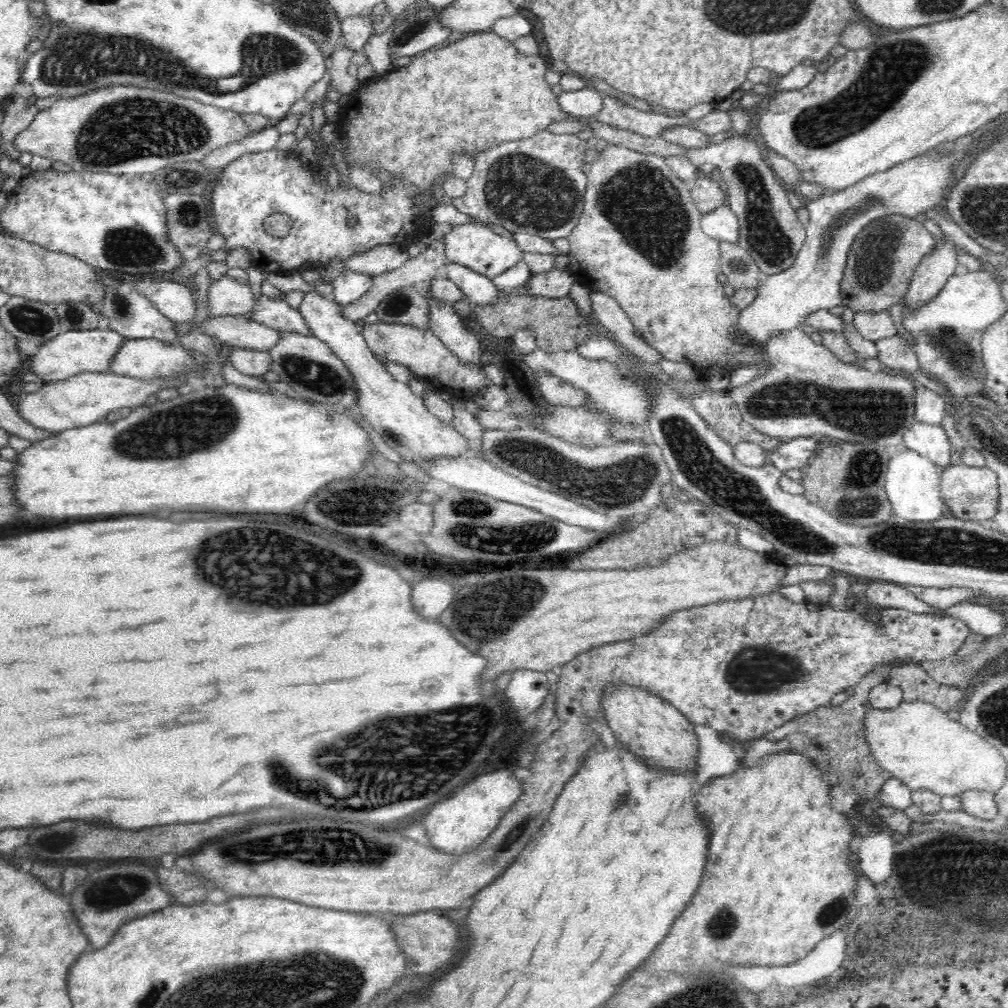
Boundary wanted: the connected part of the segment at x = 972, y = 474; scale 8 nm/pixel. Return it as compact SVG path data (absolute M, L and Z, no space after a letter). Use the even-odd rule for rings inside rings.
M948 465L941 472L941 494L944 503L952 513L963 521L990 520L997 512L1000 493L997 487L997 475L992 469L971 465Z

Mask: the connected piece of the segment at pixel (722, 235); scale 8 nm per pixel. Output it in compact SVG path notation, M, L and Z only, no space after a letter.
M724 205L703 214L701 228L709 238L736 243L739 238L740 223L733 210Z

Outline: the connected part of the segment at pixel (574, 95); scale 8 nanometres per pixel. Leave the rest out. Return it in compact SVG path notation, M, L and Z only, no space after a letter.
M586 87L583 90L563 91L557 97L557 105L566 114L574 117L591 117L597 115L602 108L604 96L595 88Z

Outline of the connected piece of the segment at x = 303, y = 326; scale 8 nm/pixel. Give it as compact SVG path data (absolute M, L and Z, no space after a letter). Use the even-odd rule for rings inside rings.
M263 294L258 296L258 302L254 302L254 308L247 317L264 326L283 330L283 332L295 332L302 336L312 335L301 312L290 307L284 298L274 300Z

